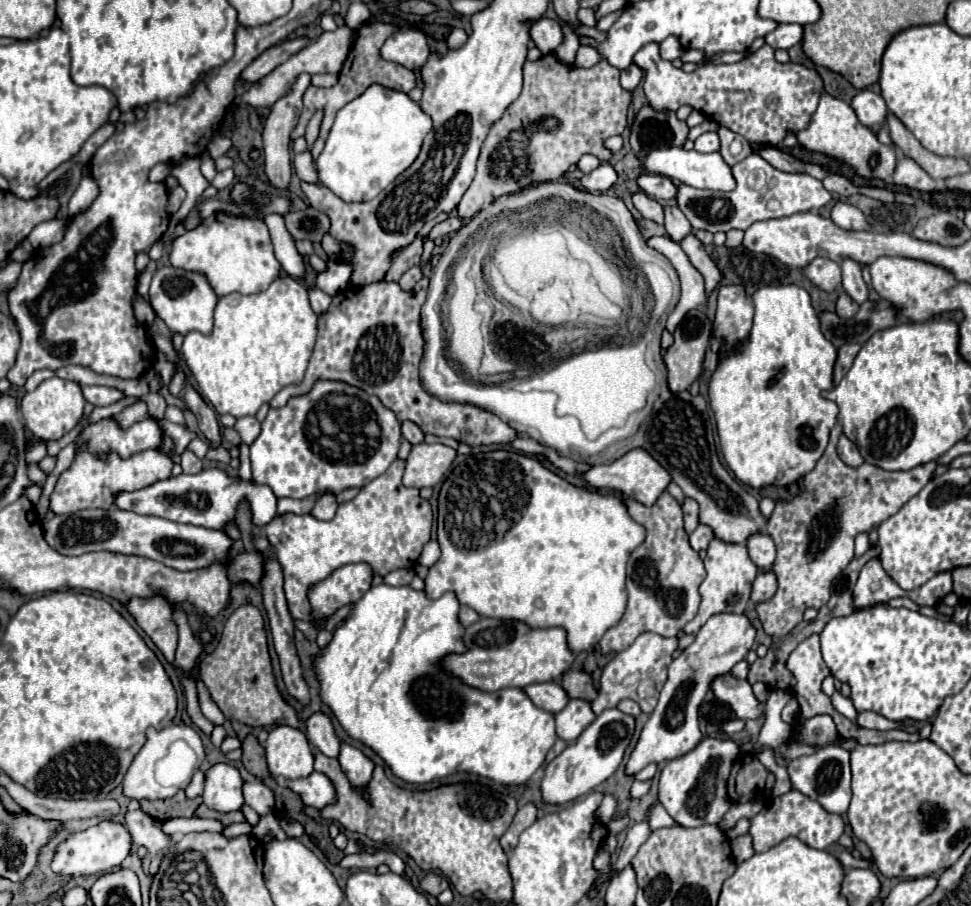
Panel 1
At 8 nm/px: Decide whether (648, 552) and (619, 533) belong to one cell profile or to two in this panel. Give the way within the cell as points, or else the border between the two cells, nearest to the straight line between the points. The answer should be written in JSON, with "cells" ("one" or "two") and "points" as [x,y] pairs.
{"cells":"two","points":[[616,625],[620,622],[626,611],[627,565],[630,556],[646,539],[645,528],[630,516],[622,497]]}

